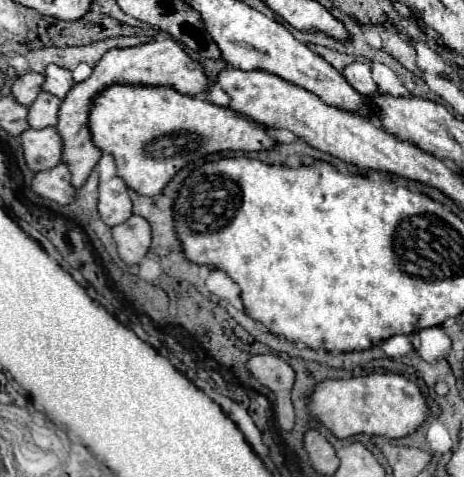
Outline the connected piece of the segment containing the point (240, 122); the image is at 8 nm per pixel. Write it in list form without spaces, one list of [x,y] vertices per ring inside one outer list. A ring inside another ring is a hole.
[[[114,83],[102,89],[88,113],[92,143],[114,157],[118,177],[140,195],[156,195],[190,161],[218,151],[260,151],[276,145],[264,127],[250,119],[212,105],[200,97],[188,97],[172,87]]]

